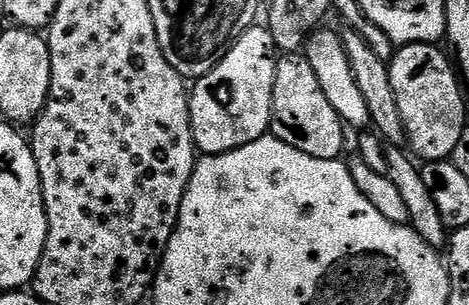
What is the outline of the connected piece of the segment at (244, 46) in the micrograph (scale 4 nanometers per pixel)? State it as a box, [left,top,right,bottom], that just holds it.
[189,23,278,155]

